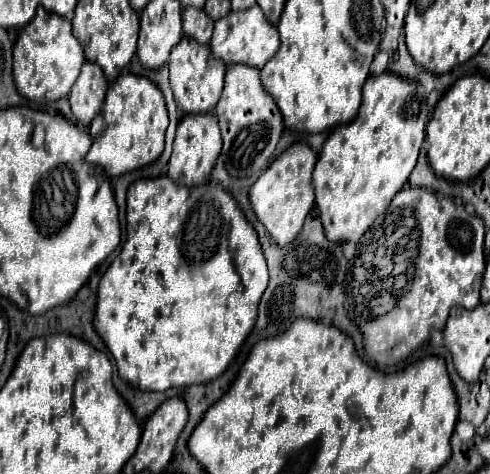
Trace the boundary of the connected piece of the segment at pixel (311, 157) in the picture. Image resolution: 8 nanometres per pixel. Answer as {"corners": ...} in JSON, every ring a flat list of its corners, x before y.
{"corners":[[293,143,267,167,267,171,255,181,255,185,249,191,249,201,257,219,263,223,263,227,275,239,277,245,287,245,297,237,305,217,313,207,315,191,311,175,315,163,317,153,313,153,313,149,307,143]]}

